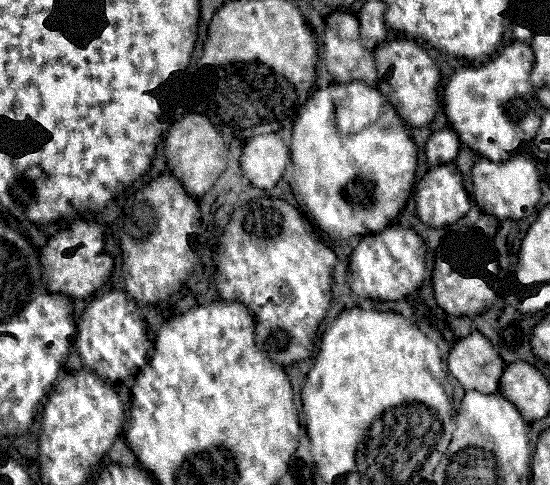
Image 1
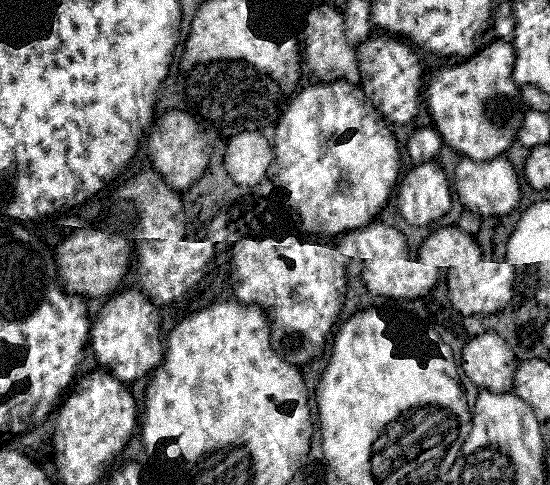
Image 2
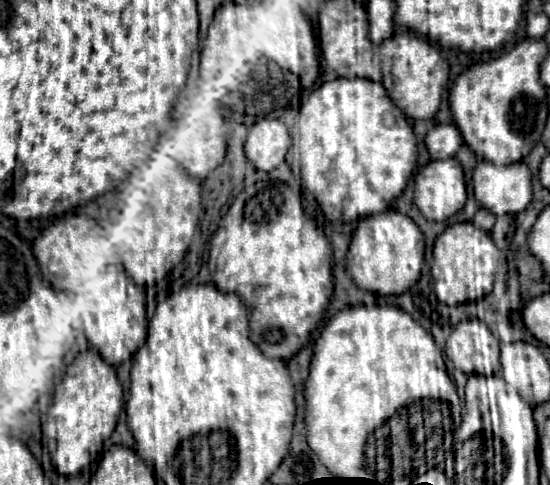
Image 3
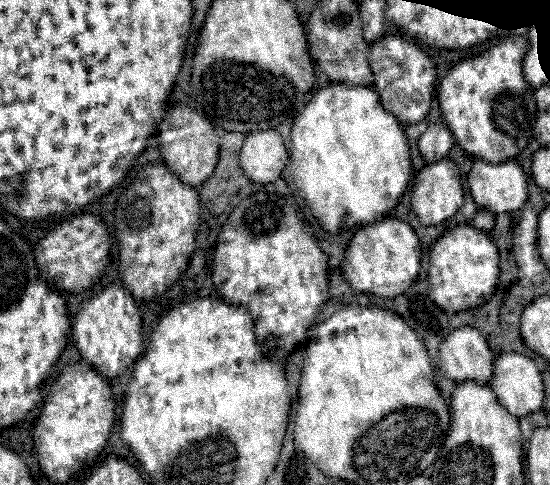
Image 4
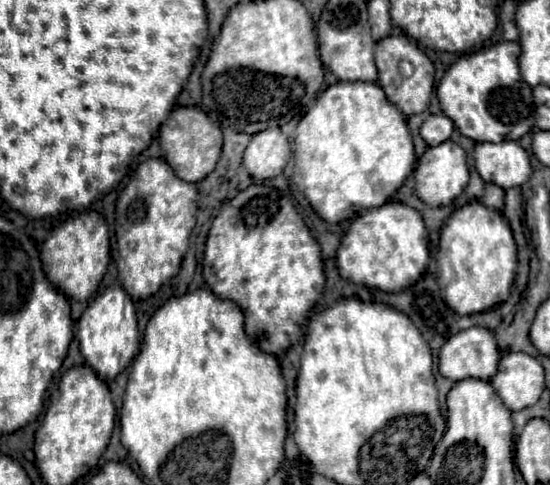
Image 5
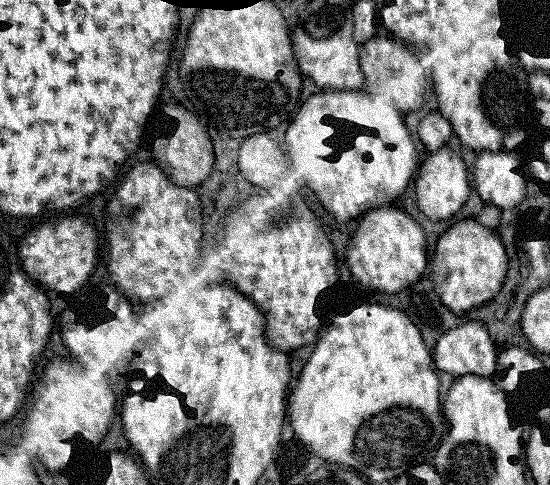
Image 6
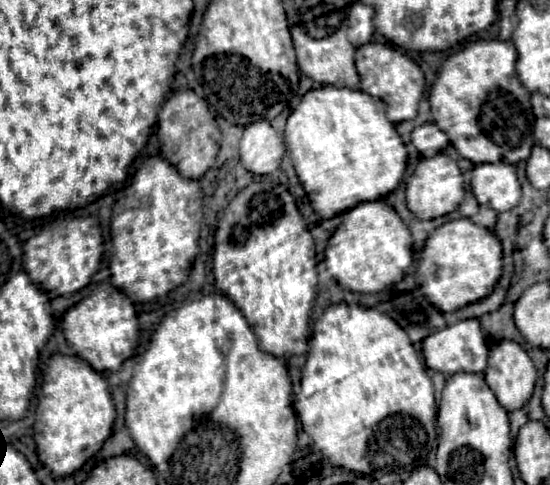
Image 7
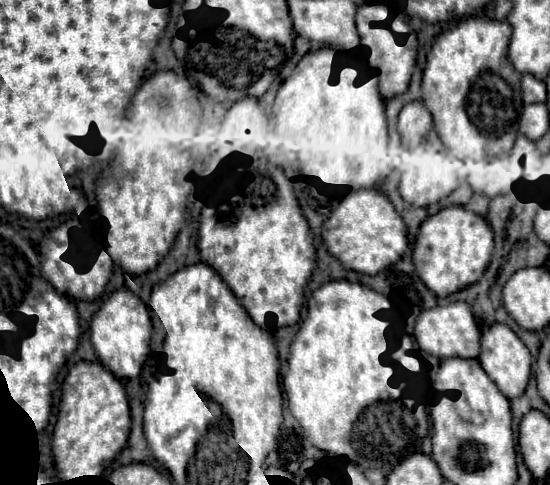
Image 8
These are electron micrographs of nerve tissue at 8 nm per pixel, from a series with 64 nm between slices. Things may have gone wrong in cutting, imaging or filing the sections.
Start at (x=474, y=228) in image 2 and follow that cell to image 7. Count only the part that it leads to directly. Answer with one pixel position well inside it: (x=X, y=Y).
(x=486, y=218)

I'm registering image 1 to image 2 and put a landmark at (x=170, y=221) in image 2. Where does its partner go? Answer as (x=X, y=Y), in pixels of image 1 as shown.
(x=186, y=222)

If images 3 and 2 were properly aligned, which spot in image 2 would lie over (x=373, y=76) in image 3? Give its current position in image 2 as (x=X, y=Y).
(x=351, y=80)

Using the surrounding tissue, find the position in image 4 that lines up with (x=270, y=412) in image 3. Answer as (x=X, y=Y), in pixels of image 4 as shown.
(x=268, y=419)

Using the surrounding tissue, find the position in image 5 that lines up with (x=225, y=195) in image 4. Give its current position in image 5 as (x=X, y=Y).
(x=223, y=192)

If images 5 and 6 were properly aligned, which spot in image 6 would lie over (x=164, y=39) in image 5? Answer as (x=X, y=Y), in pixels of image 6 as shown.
(x=145, y=33)

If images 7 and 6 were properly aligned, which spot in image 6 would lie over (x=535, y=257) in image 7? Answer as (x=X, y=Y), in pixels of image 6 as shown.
(x=538, y=257)

